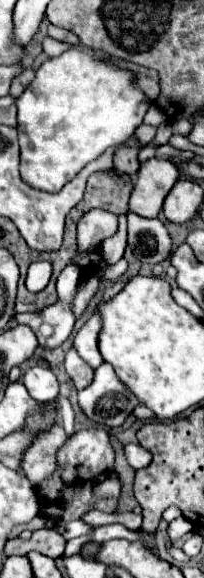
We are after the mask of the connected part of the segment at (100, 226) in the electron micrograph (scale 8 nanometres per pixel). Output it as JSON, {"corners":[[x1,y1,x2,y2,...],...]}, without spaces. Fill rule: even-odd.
{"corners":[[91,209,87,211,79,223,77,223,77,255,75,257,87,257,99,243,107,237,111,237,117,231,117,215,103,211,103,209]]}

